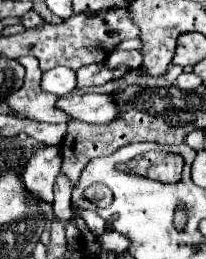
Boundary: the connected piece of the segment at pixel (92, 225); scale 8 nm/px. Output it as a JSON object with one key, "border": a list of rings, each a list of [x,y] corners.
{"border":[[[74,209],[73,215],[78,215],[83,218],[95,236],[99,237],[104,233],[105,222],[95,211]]]}

